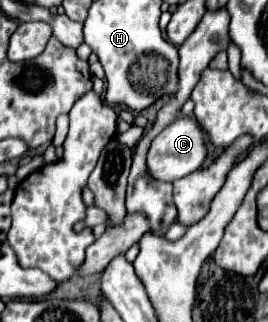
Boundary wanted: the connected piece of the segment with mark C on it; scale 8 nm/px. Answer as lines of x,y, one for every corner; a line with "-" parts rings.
178,117
172,121
166,129
162,129
150,143
150,149
146,153
146,169
148,175
156,181
174,181
180,177
190,175
192,171
200,169
206,161
206,145
204,145
204,133
194,117

